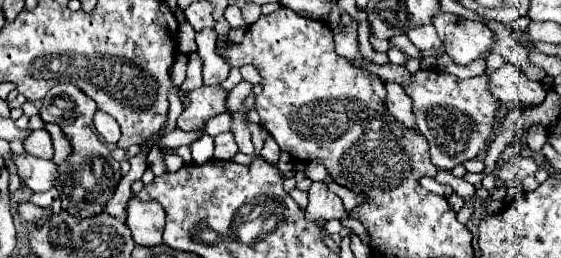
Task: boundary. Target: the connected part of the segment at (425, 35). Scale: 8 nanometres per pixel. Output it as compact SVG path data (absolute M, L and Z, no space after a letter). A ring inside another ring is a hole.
M420 25L420 27L414 27L414 29L406 31L406 35L408 35L408 39L410 39L420 51L442 47L442 41L438 39L438 33L434 31L432 25Z

